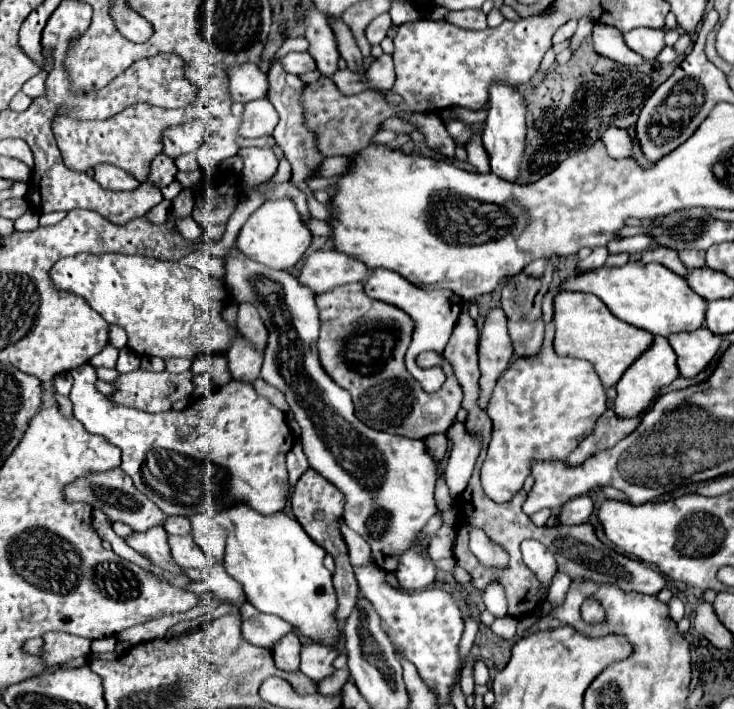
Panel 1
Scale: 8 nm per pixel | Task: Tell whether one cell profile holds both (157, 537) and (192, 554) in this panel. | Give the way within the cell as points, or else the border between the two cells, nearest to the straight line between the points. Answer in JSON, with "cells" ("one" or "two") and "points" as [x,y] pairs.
{"cells":"two","points":[[170,535],[168,537],[168,543],[170,546],[172,559],[175,560],[177,564],[180,564],[185,569]]}

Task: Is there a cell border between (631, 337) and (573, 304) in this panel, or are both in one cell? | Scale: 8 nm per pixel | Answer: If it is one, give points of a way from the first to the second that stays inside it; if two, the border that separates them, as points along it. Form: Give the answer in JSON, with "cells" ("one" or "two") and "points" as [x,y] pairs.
{"cells":"one","points":[[571,310]]}

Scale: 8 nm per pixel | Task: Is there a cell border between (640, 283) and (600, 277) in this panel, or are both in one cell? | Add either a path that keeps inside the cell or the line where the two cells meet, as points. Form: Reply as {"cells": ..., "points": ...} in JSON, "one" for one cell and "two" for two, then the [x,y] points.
{"cells":"one","points":[[616,299]]}

